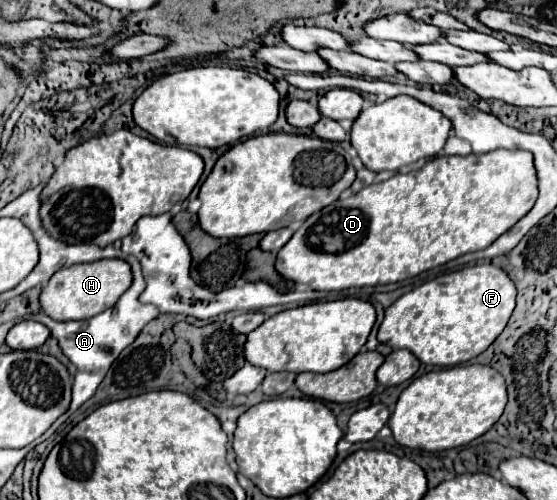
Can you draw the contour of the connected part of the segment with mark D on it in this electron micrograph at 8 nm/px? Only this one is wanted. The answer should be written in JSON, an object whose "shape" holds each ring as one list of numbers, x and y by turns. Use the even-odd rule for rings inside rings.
{"shape":[[497,149,483,155,435,157,417,171,397,173,387,181,363,187,359,193,339,199,307,217,293,237,277,251,275,269,281,277,305,283,315,291,397,283,459,255,489,247,533,207,535,199,537,175,529,151]]}

